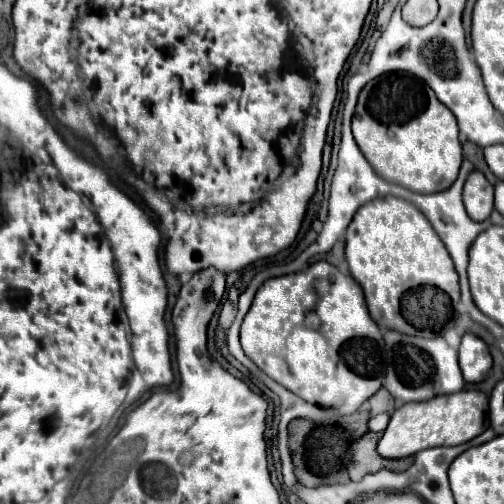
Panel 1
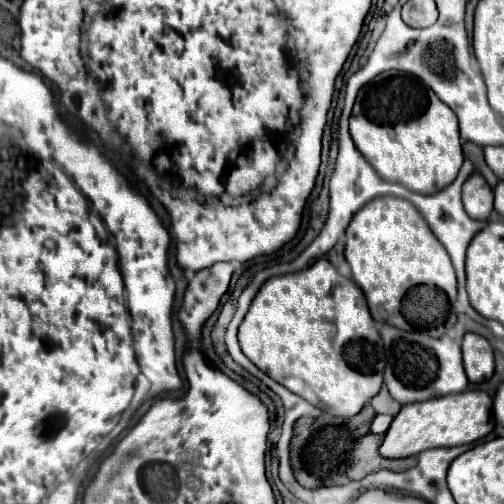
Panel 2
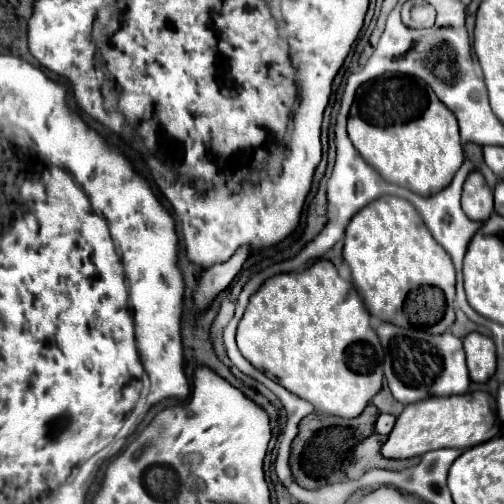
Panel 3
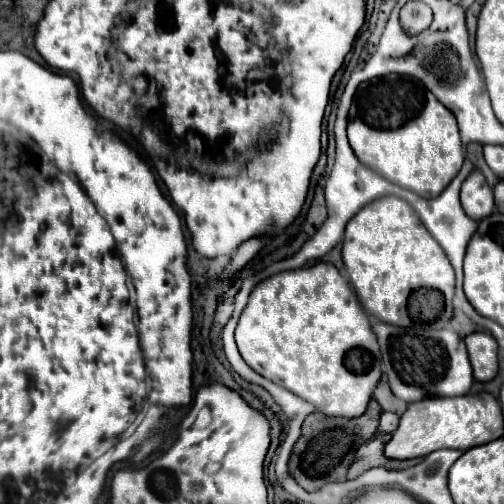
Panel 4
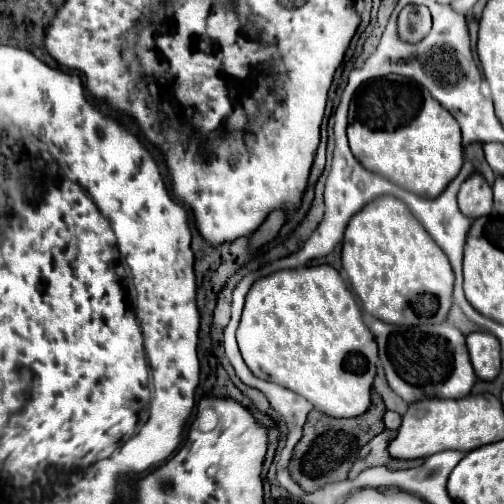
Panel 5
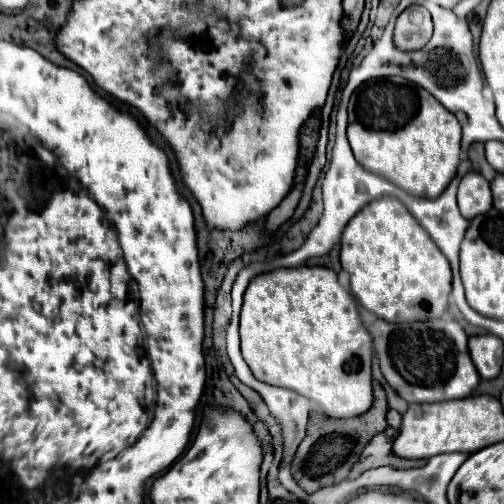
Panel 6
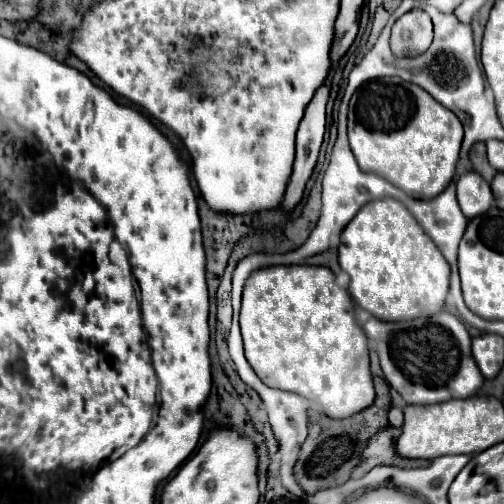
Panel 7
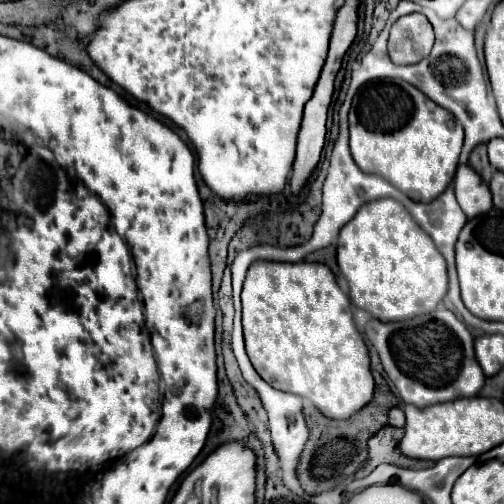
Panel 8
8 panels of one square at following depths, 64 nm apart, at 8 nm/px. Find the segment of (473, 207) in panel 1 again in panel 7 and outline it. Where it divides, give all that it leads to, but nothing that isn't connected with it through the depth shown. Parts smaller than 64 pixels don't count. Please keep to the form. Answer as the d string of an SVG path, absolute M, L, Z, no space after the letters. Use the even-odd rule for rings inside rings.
M474 170L464 172L458 180L458 204L466 218L480 216L492 206L490 184Z

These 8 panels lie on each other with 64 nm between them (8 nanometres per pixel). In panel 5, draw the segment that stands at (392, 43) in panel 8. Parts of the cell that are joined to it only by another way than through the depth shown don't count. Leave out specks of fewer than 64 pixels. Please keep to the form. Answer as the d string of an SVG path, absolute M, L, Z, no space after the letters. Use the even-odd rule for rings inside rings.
M408 4L398 16L398 32L400 38L406 42L418 42L422 40L432 26L430 10L426 6Z

